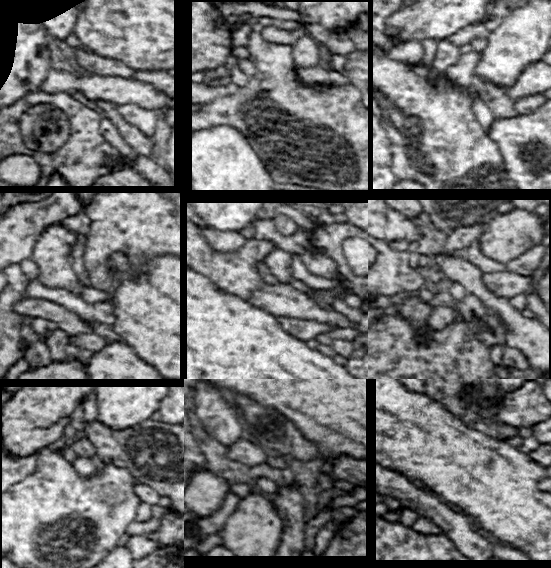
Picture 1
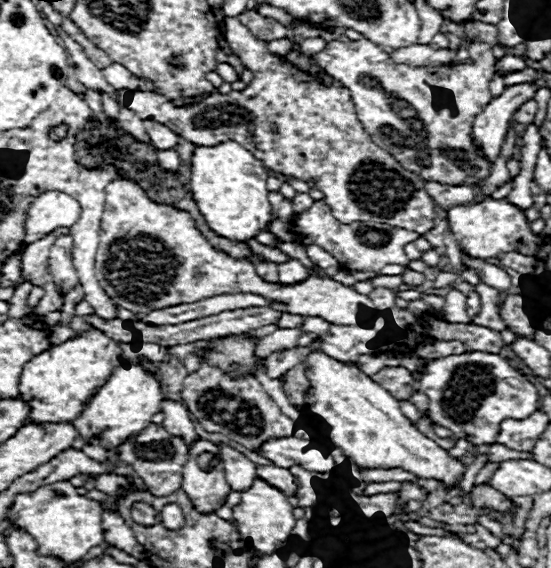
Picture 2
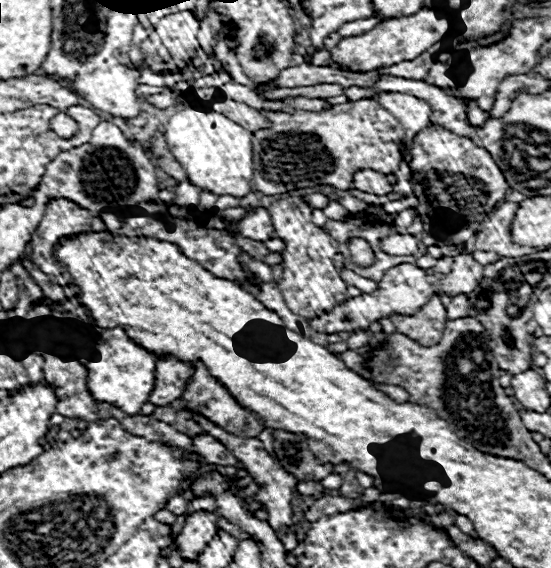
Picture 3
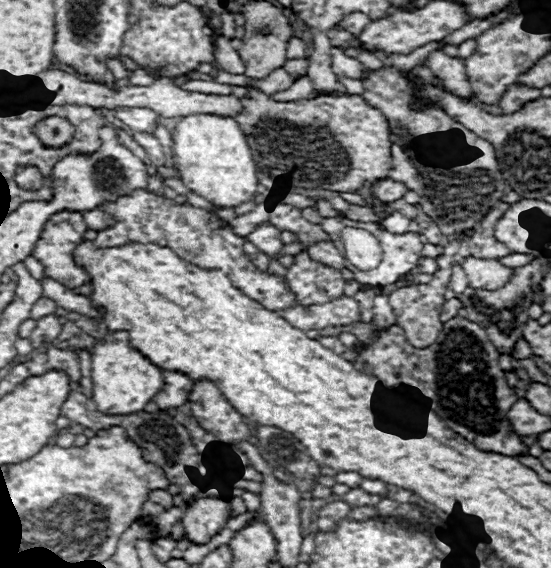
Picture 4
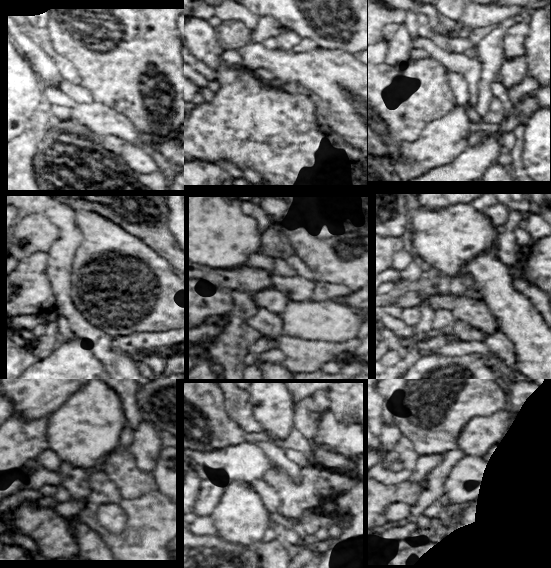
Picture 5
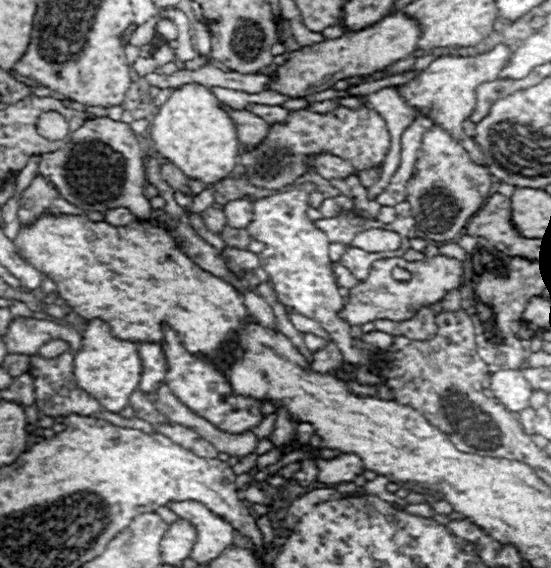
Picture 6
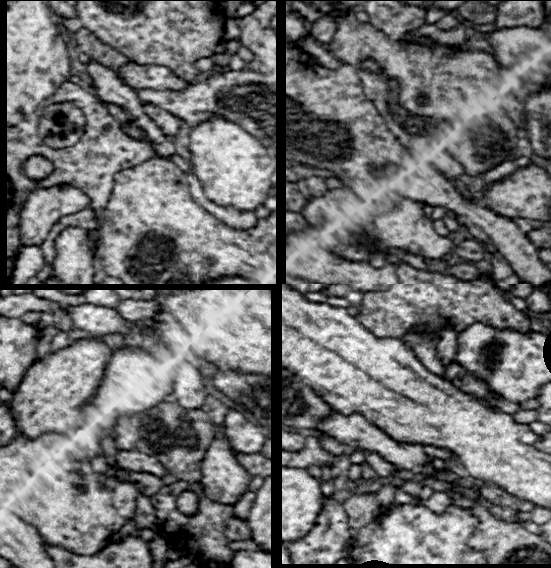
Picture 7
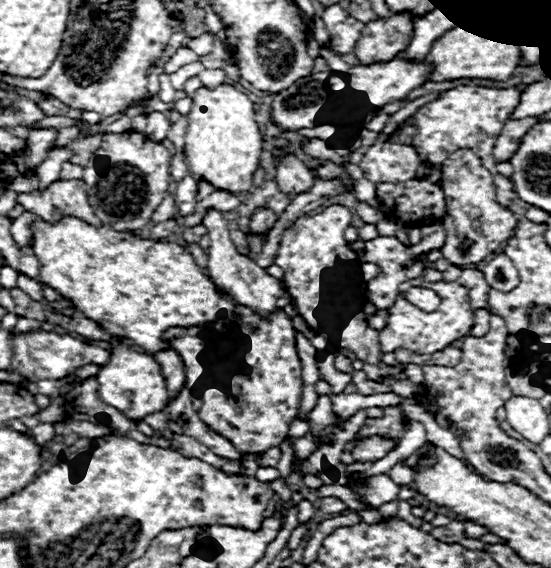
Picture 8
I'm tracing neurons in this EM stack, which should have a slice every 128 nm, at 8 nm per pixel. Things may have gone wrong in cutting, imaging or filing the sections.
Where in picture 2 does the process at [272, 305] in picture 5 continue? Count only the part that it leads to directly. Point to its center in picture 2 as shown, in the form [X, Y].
[292, 270]

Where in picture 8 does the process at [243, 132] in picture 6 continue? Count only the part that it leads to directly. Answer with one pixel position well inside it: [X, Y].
[293, 177]

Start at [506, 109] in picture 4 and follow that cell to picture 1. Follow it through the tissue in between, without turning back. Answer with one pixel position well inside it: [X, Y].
[526, 104]

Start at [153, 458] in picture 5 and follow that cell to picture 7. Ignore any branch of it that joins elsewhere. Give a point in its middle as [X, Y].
[190, 388]

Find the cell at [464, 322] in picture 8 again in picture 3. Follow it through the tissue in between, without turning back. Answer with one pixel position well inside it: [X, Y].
[405, 289]

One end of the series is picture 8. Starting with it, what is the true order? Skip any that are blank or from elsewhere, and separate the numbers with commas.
8, 6, 3, 4, 1, 7, 2, 5

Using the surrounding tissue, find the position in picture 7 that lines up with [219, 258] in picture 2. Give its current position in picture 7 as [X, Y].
[230, 244]

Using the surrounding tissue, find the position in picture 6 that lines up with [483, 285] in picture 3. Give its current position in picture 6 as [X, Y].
[469, 280]

